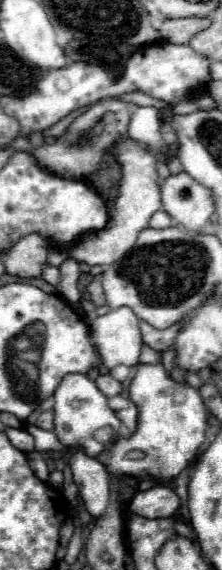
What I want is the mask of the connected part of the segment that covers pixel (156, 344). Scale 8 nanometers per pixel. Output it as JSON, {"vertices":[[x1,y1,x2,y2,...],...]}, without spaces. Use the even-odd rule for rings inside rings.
{"vertices":[[140,322,140,330,142,330,144,342,146,342,150,348,158,350,158,352,162,352,162,350,166,350,168,346,174,344,174,340,176,340,180,328,182,328,182,322,176,322,174,326,166,328,166,330,158,330,158,328,152,328,152,326,146,324,146,322]]}

